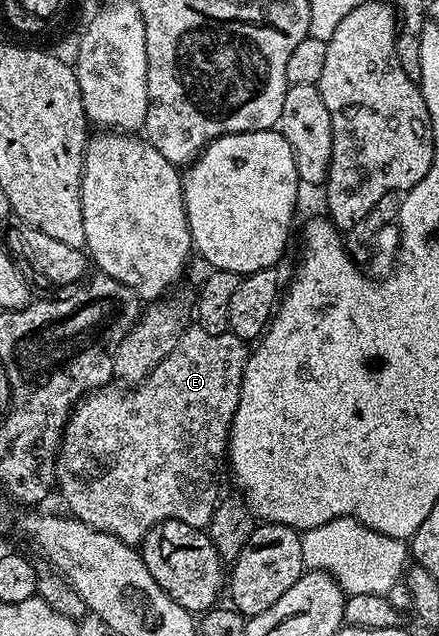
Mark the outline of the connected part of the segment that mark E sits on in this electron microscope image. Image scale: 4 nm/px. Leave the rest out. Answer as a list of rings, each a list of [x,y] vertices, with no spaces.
[[[196,324],[190,325],[185,334],[171,348],[159,365],[150,374],[136,383],[132,387],[130,394],[124,394],[116,385],[108,384],[101,389],[94,390],[93,393],[85,395],[73,407],[72,414],[69,415],[69,422],[64,427],[64,434],[61,438],[61,446],[57,456],[57,481],[56,489],[61,490],[65,497],[65,502],[69,505],[68,513],[72,517],[78,518],[83,524],[95,528],[99,532],[113,534],[119,540],[123,540],[127,545],[136,547],[145,538],[148,530],[155,524],[166,522],[167,520],[179,520],[183,524],[191,524],[198,528],[208,527],[213,509],[218,504],[217,495],[217,465],[224,463],[229,449],[229,423],[233,420],[233,413],[239,404],[239,392],[241,391],[241,381],[245,371],[245,359],[247,357],[247,343],[234,334],[212,334],[203,332],[203,328]]]

